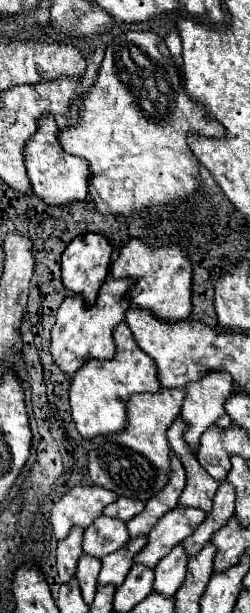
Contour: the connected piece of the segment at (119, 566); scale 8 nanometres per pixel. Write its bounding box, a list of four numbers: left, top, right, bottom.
[98,536,148,586]

